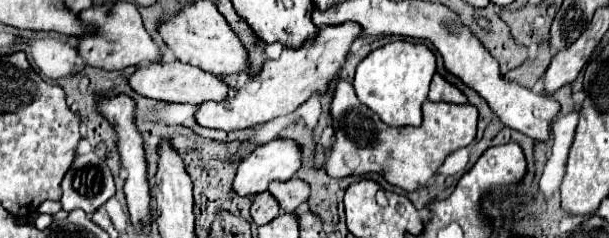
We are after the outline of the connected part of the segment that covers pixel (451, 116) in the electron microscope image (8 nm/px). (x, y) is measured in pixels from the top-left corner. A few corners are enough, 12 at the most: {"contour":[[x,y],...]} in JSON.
{"contour":[[339,79],[331,177],[381,173],[419,191],[475,141],[471,103],[425,101],[421,127],[389,127]]}

